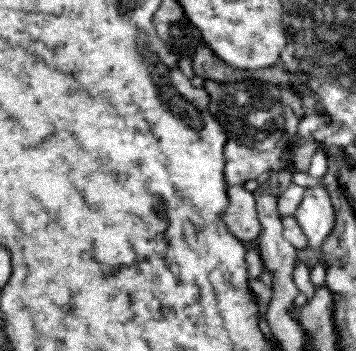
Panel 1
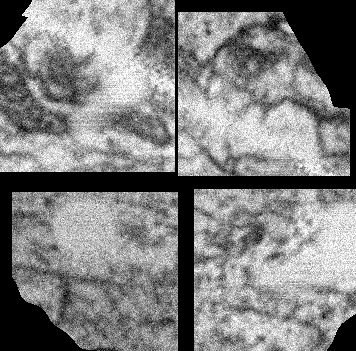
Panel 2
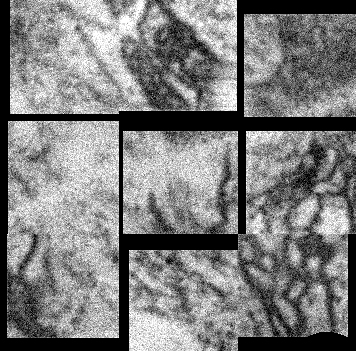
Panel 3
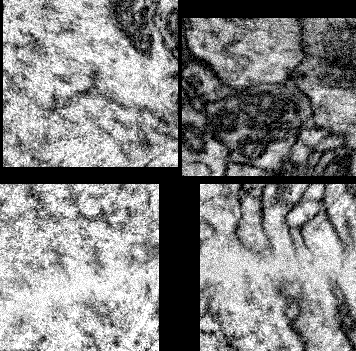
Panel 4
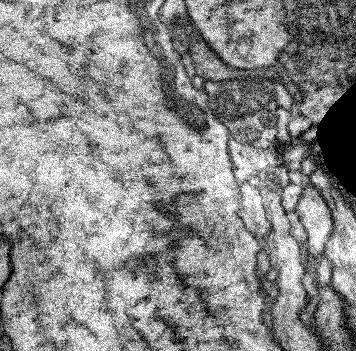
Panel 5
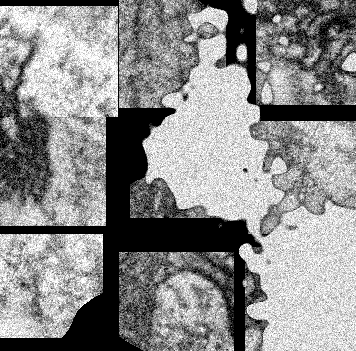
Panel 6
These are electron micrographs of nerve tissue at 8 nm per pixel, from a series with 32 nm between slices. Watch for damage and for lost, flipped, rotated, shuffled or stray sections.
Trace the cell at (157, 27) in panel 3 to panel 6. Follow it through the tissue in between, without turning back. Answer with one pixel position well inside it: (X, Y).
(4, 182)

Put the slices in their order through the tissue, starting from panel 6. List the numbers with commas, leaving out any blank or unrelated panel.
6, 3, 1, 5, 4, 2

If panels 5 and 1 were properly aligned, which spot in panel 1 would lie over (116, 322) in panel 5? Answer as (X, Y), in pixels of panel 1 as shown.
(119, 317)

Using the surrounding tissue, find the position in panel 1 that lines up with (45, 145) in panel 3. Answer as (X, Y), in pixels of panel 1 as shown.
(47, 135)

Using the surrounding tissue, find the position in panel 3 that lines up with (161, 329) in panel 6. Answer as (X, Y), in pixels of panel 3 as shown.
(263, 19)

